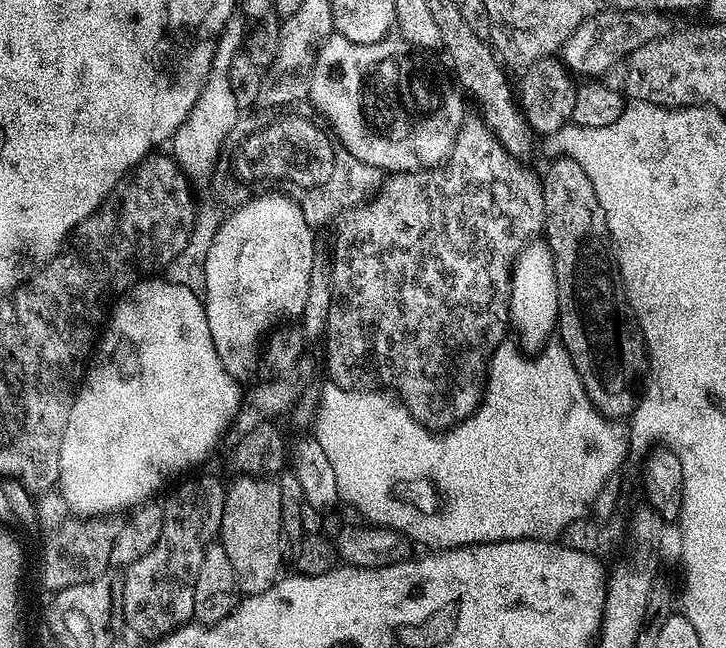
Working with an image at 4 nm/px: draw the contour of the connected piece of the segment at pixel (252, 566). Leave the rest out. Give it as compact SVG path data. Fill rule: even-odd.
M240 476L232 485L227 485L224 494L218 544L230 558L237 589L245 597L270 590L282 576L280 563L284 560L285 534L279 490L275 479Z

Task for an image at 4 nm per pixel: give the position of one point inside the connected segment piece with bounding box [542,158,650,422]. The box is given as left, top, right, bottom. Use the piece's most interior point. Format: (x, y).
(596, 326)

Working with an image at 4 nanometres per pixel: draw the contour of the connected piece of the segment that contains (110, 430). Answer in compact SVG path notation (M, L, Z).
M160 278L141 280L111 309L110 319L85 371L84 379L76 393L76 400L72 403L70 418L66 418L66 434L62 434L58 490L66 498L69 513L80 518L108 518L113 515L111 512L120 512L123 508L135 509L149 498L155 497L152 495L163 486L164 480L202 463L215 450L216 443L223 438L224 431L231 426L232 419L240 412L241 381L230 375L226 366L222 364L222 358L218 358L218 350L214 350L203 299L186 286L178 286L173 280L156 279Z

